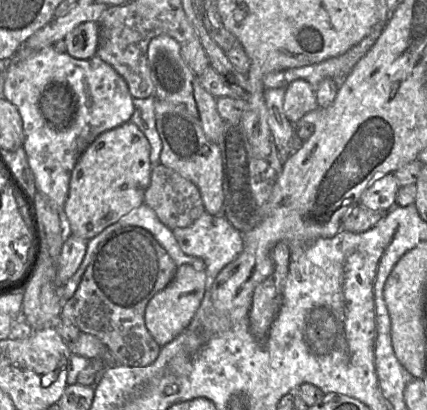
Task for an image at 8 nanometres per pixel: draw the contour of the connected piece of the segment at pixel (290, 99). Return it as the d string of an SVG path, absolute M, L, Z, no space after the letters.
M296 79L285 90L283 109L287 119L297 124L308 112L318 108L313 86L303 79Z

